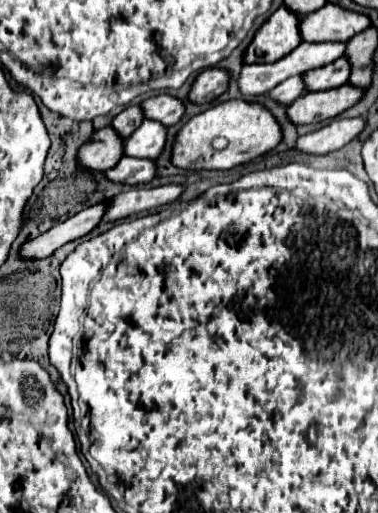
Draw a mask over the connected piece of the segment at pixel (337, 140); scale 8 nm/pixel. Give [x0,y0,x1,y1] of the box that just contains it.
[296,117,362,155]

